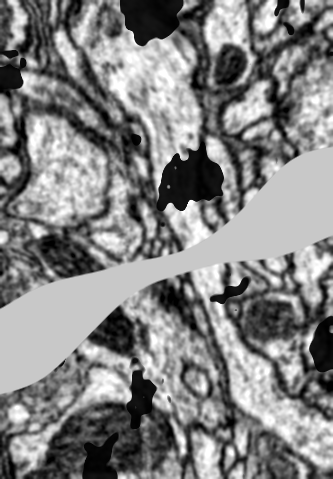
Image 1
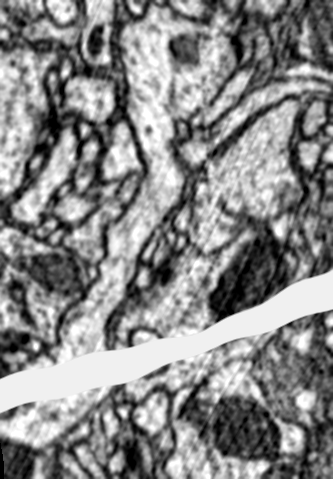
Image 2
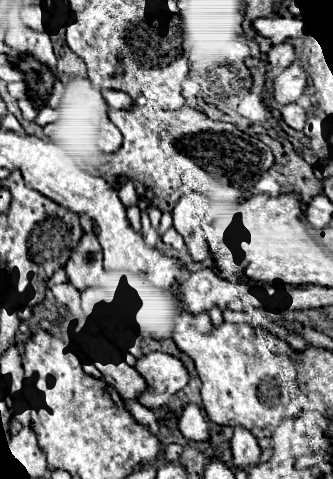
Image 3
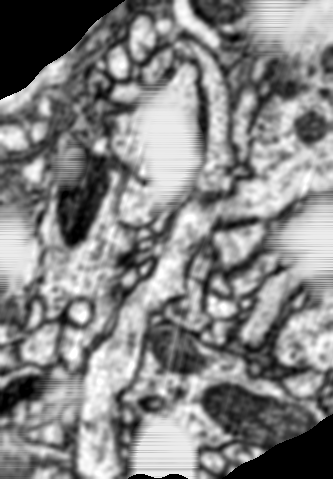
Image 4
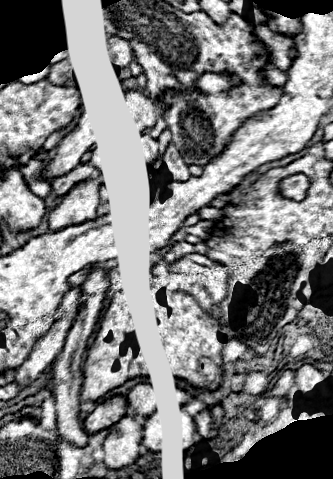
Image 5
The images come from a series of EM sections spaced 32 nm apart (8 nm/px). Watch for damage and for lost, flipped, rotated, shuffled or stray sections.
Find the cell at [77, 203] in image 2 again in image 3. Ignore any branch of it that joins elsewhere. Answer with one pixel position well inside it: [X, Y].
[90, 297]

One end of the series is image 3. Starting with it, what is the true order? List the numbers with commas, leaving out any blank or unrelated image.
3, 4, 2, 5, 1

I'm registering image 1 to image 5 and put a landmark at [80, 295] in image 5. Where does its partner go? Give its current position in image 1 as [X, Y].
[116, 114]

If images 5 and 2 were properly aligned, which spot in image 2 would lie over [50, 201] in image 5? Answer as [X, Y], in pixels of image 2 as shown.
[99, 131]

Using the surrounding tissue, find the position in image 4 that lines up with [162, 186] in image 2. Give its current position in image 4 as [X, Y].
[192, 225]

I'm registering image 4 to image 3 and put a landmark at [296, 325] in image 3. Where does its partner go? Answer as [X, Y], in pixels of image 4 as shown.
[246, 99]

